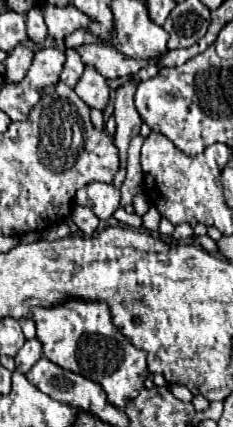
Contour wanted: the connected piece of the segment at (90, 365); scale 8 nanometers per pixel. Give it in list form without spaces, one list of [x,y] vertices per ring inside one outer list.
[[[66,300],[62,308],[34,308],[36,338],[44,346],[44,356],[64,370],[82,374],[102,386],[110,404],[124,408],[144,388],[146,352],[134,348],[112,324],[106,304],[86,304],[84,300]]]

